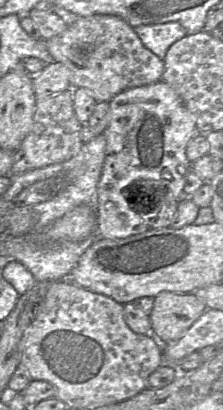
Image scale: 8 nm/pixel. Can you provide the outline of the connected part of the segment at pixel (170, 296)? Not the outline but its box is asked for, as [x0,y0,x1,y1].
[150,292,206,344]

